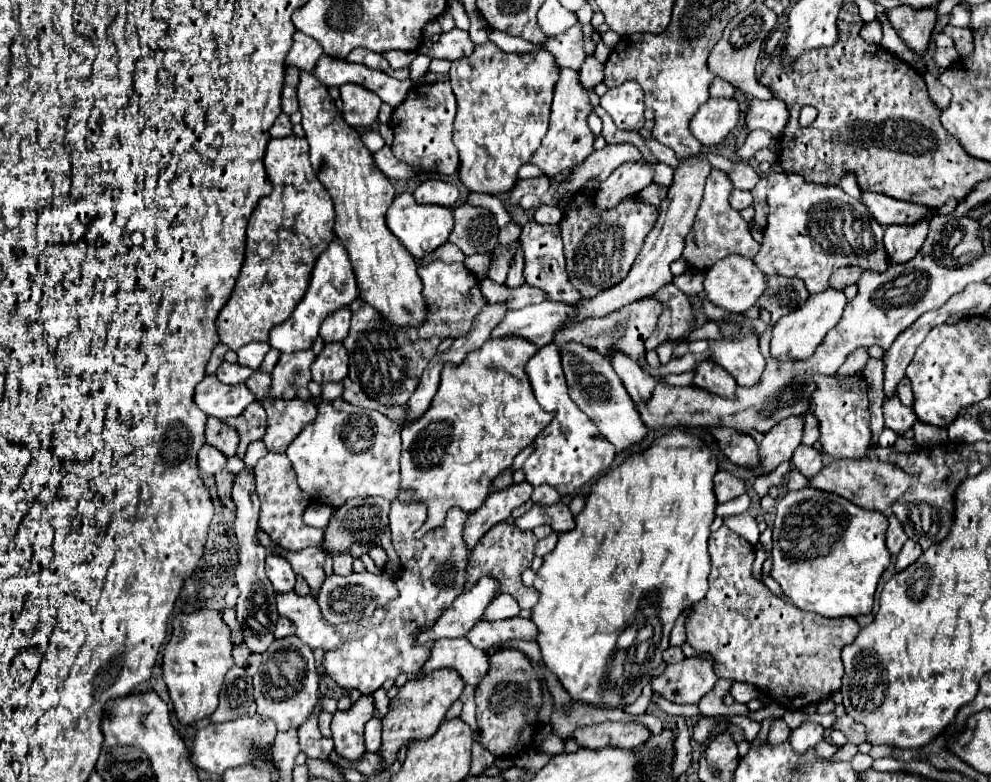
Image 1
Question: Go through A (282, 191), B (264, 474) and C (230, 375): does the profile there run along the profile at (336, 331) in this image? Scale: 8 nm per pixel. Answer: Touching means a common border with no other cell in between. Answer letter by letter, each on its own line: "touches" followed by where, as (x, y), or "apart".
A: apart
B: apart
C: apart

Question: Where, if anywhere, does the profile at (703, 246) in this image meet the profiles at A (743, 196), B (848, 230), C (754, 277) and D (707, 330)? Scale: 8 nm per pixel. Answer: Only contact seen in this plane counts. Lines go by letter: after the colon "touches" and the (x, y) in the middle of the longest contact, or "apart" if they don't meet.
A: touches (730, 202)
B: touches (757, 251)
C: touches (729, 255)
D: apart

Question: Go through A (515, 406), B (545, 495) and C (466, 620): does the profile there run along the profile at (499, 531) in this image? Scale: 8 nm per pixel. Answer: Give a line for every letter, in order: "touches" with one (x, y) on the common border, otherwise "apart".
A: apart
B: apart
C: touches (482, 577)

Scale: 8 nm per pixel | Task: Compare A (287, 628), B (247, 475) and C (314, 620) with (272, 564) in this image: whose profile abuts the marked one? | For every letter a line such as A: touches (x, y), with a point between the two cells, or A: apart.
A: apart
B: touches (267, 575)
C: touches (285, 592)

